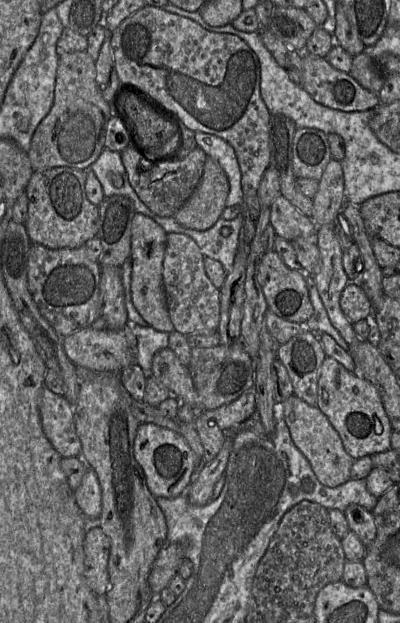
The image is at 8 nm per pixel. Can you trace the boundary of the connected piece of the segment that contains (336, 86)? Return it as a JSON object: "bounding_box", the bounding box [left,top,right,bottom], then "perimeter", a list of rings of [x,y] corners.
{"bounding_box":[302,52,379,112],"perimeter":[[[303,52],[302,87],[317,103],[331,109],[353,112],[375,109],[379,104],[378,95],[365,89],[349,73],[335,69],[326,59]]]}

